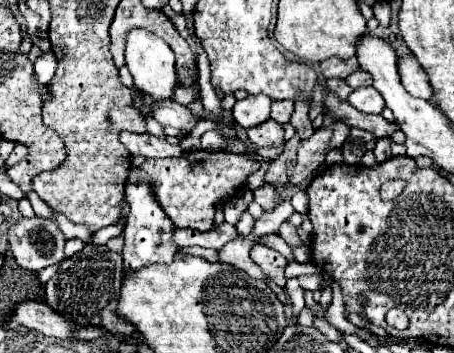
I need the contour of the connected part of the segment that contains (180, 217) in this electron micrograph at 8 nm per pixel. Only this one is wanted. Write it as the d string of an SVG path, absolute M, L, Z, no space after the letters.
M189 151L179 159L147 159L141 167L131 167L129 181L137 181L141 177L151 179L153 193L161 203L167 217L179 229L197 229L209 231L213 227L213 215L219 201L233 197L243 189L245 179L259 171L259 163L251 161L245 155L233 155L227 151Z

